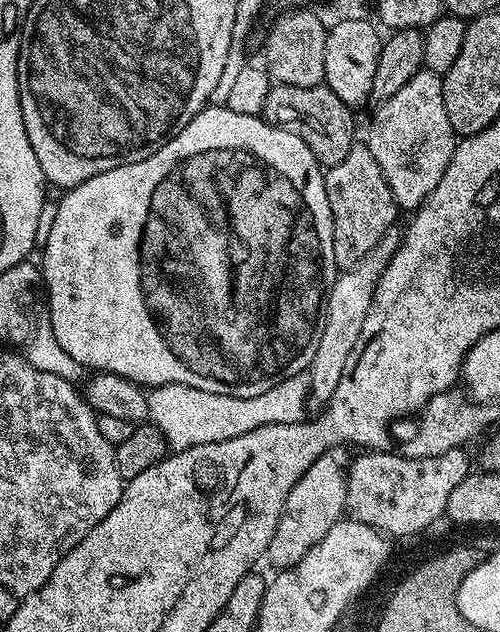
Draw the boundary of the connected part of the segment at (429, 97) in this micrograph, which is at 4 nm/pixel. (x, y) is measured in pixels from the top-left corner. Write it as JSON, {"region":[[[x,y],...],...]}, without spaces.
{"region":[[[421,70],[397,90],[381,105],[374,109],[371,116],[371,129],[367,132],[365,143],[367,148],[377,158],[377,166],[381,166],[381,174],[385,174],[385,182],[389,182],[389,190],[393,194],[396,205],[400,209],[414,210],[437,190],[437,182],[445,174],[449,162],[455,153],[457,137],[453,126],[449,126],[449,114],[445,114],[443,101],[443,77],[438,72]]]}

